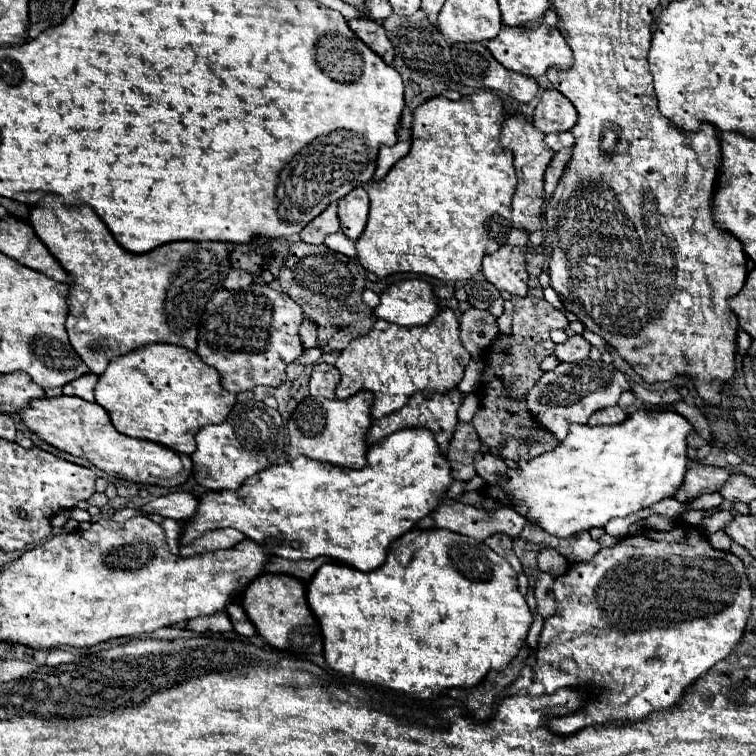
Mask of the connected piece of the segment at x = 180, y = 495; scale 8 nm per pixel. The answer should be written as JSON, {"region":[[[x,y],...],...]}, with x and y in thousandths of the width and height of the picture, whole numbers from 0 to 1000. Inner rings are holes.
{"region":[[[229,651],[213,659],[200,661],[197,667],[184,672],[184,680],[210,680],[216,685],[229,685],[229,688],[247,688],[255,683],[261,675],[261,659],[250,651]]]}

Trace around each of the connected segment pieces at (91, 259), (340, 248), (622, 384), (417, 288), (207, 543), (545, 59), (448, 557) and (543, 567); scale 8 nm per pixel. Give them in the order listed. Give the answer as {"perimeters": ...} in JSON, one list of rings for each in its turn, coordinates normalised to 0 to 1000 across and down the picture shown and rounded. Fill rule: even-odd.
{"perimeters":[[[[60,259],[46,275],[41,275],[38,294],[62,331],[73,339],[81,354],[97,368],[91,389],[89,439],[94,458],[123,495],[136,495],[142,481],[173,466],[181,458],[200,452],[234,455],[247,463],[261,460],[261,434],[271,402],[279,389],[292,381],[292,373],[303,362],[303,325],[295,320],[229,320],[216,323],[194,336],[171,336],[144,310],[142,299],[128,288],[120,272],[89,275],[75,259]]],[[[454,307],[435,310],[435,315],[430,315],[430,325],[435,325],[435,331],[446,331],[448,336],[470,341],[470,320],[462,317]]],[[[771,476],[763,481],[739,481],[734,489],[721,492],[697,519],[697,537],[708,558],[742,585],[753,574],[755,561],[776,561],[784,545],[816,537],[824,516],[832,516],[832,508],[813,484]]],[[[530,370],[528,378],[515,378],[504,389],[504,402],[496,407],[496,418],[530,431],[562,431],[581,415],[581,394],[573,389],[570,376],[560,370]]],[[[308,698],[280,701],[251,720],[237,722],[237,733],[242,737],[254,737],[271,728],[300,726],[300,722],[311,722],[321,712],[325,712],[324,706]]],[[[721,32],[708,34],[708,37],[665,34],[663,42],[649,56],[644,56],[644,63],[652,71],[652,77],[660,85],[665,85],[671,93],[679,93],[702,103],[718,101],[726,90],[750,93],[758,87],[758,69],[753,66],[753,58],[747,56],[747,50],[742,48],[737,37],[724,37]]],[[[546,698],[538,706],[520,714],[512,733],[515,733],[515,738],[509,741],[509,746],[496,751],[493,757],[475,757],[475,754],[467,754],[462,749],[438,746],[438,743],[427,746],[417,757],[417,762],[411,765],[411,770],[406,775],[409,802],[411,802],[414,812],[419,815],[425,833],[427,833],[427,844],[430,844],[427,847],[427,865],[430,865],[433,878],[440,886],[459,892],[459,894],[467,894],[467,897],[480,899],[480,902],[515,907],[520,913],[538,915],[538,918],[567,926],[567,923],[578,923],[581,915],[589,913],[589,910],[599,910],[599,907],[626,910],[626,907],[631,907],[649,884],[652,886],[668,886],[671,878],[687,865],[687,860],[694,852],[697,836],[705,825],[705,812],[702,812],[702,807],[694,796],[694,788],[684,778],[684,757],[676,751],[676,746],[668,738],[655,733],[642,717],[612,709],[612,706],[602,706],[602,704],[594,704],[594,701],[581,701],[581,698],[567,698],[567,701]]],[[[716,728],[713,733],[713,754],[729,759],[731,765],[739,765],[750,757],[753,746],[747,743],[747,738],[742,738],[742,733],[737,733],[737,728]]]]}

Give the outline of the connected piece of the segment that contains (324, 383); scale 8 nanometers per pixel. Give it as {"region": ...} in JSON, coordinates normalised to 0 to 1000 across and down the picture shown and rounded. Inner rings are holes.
{"region":[[[417,481],[414,492],[411,492],[411,500],[409,500],[409,521],[411,524],[440,526],[446,505],[448,505],[448,495],[446,495],[443,484]]]}

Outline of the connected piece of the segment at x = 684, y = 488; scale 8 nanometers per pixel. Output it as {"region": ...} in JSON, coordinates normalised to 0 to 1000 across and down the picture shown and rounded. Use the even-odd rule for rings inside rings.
{"region":[[[914,614],[906,632],[903,632],[903,640],[898,643],[896,653],[890,653],[893,661],[898,664],[911,664],[917,659],[925,659],[927,653],[935,653],[935,651],[946,651],[948,646],[954,646],[962,632],[967,627],[956,619],[946,619],[946,616],[930,616],[930,614]]]}

